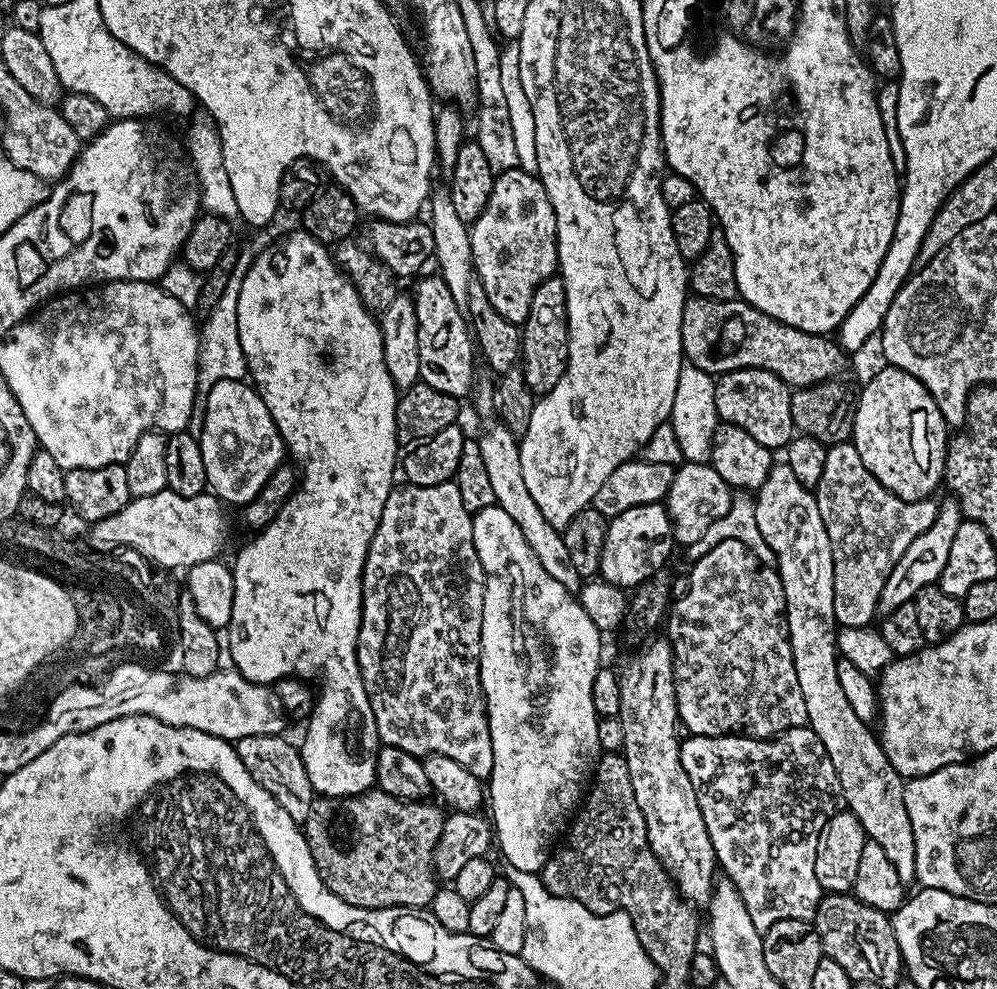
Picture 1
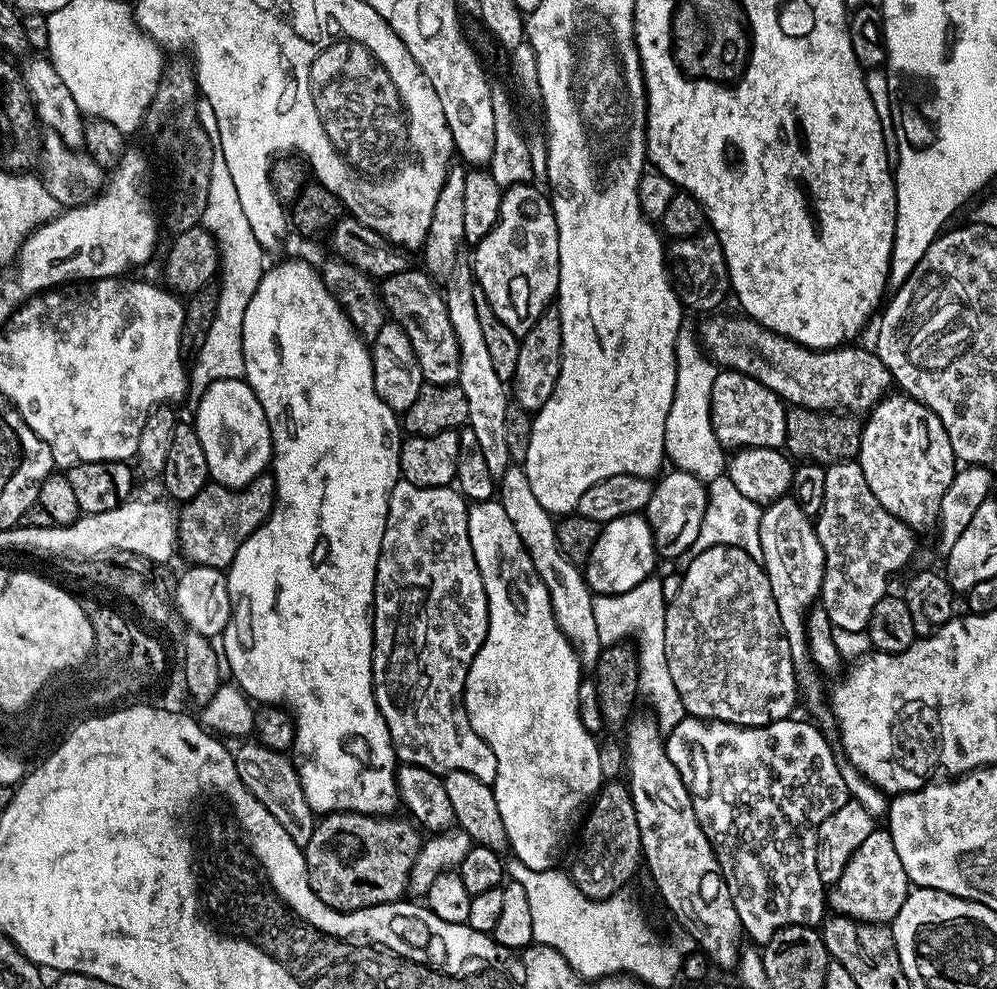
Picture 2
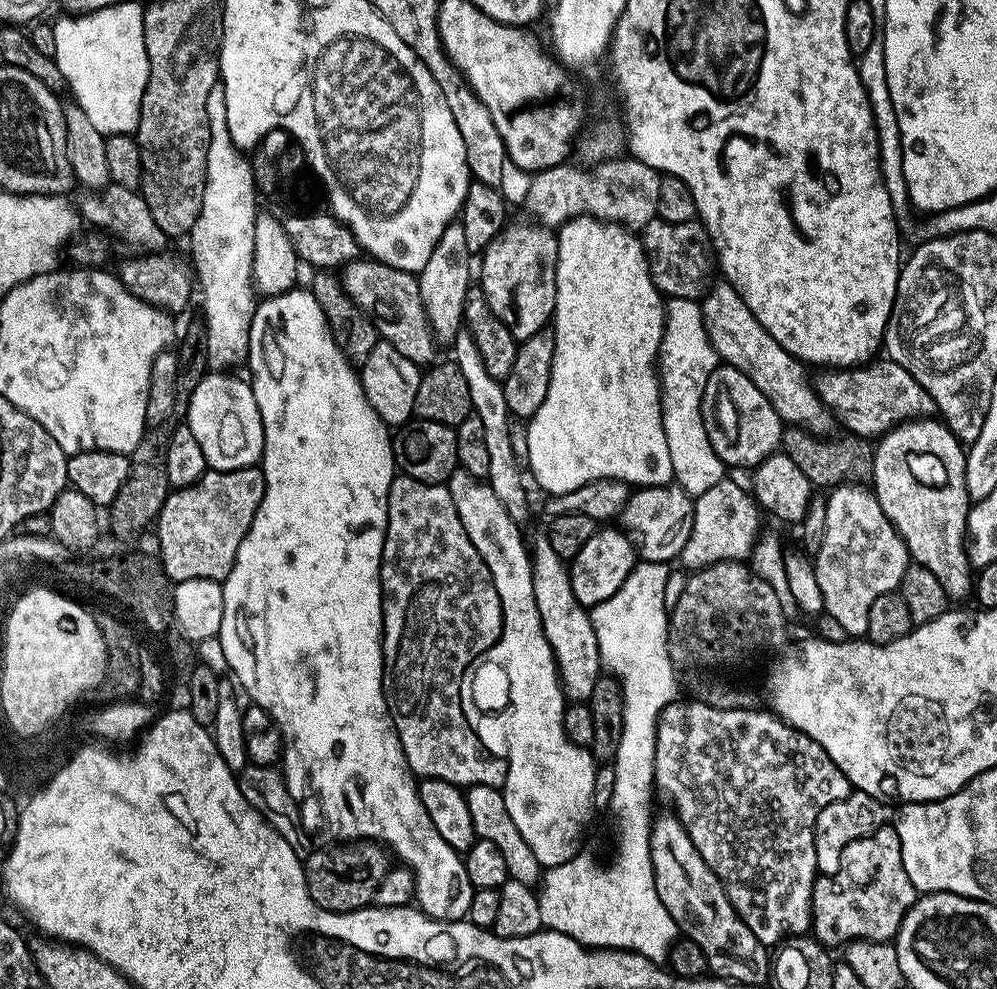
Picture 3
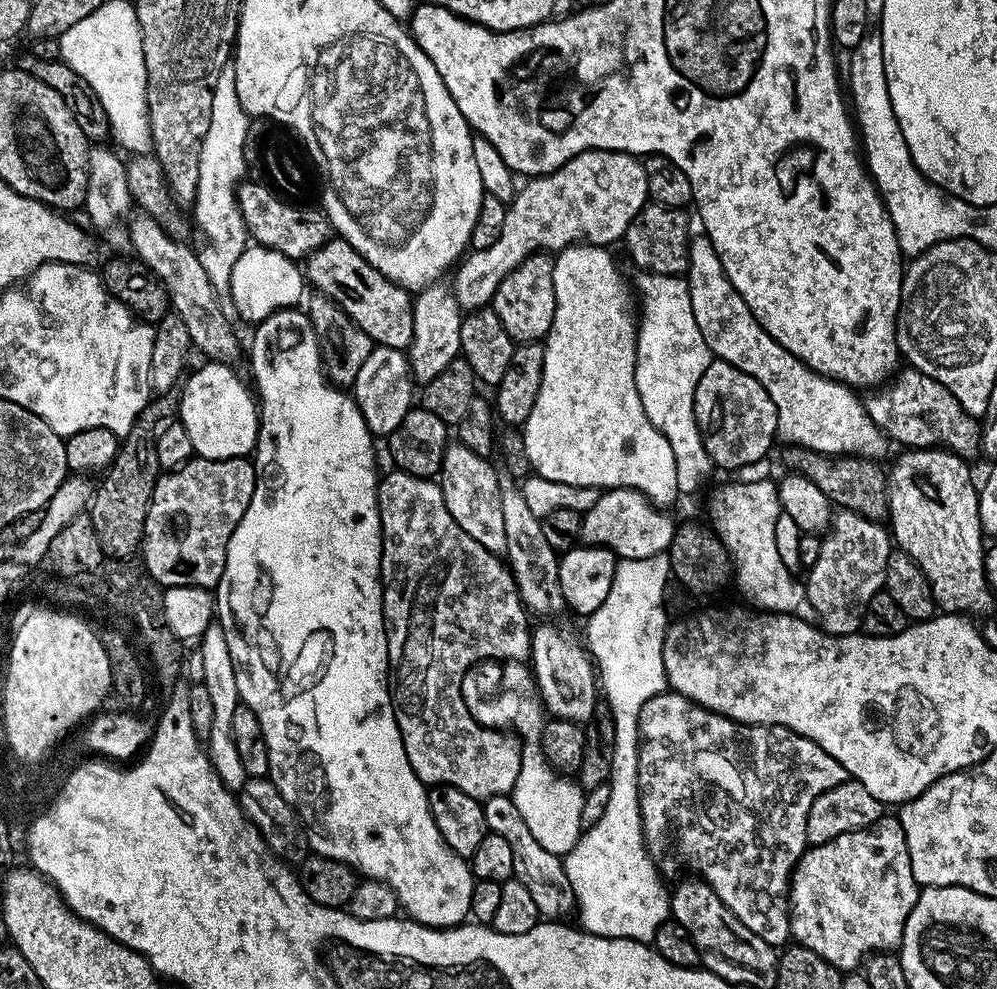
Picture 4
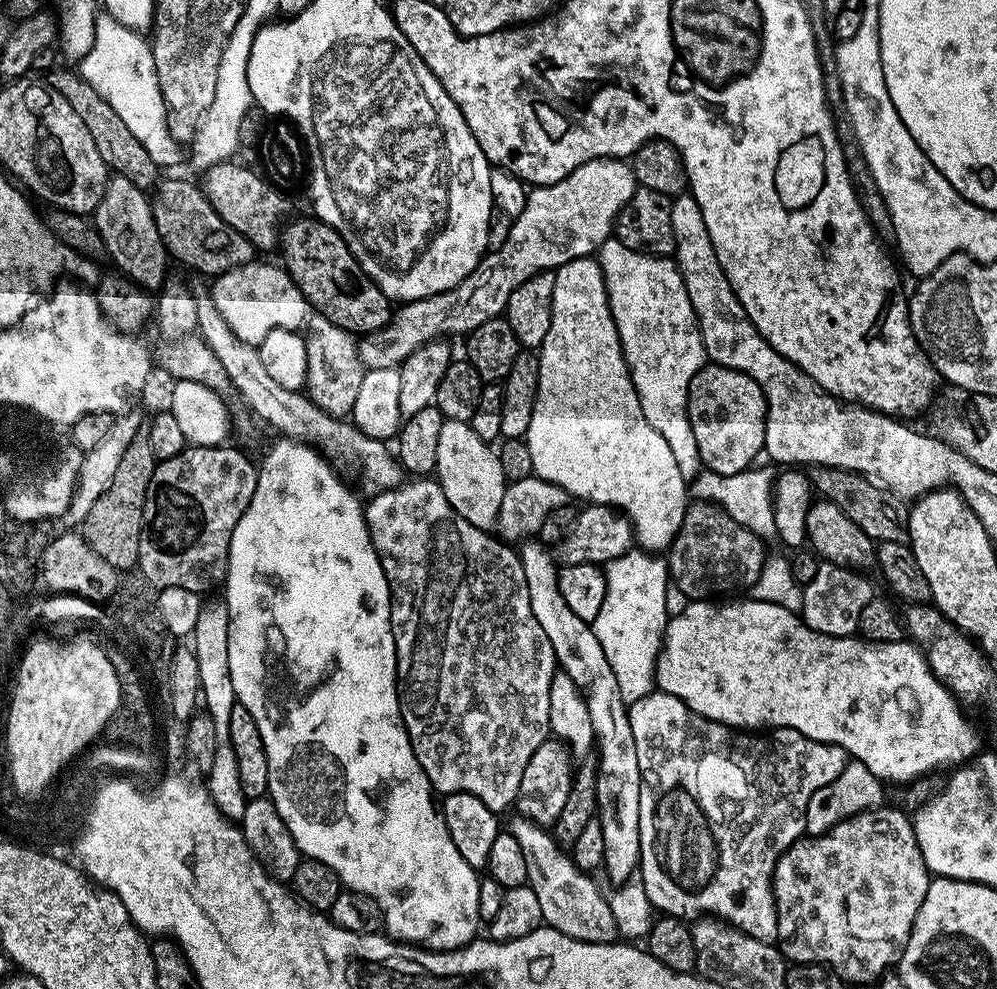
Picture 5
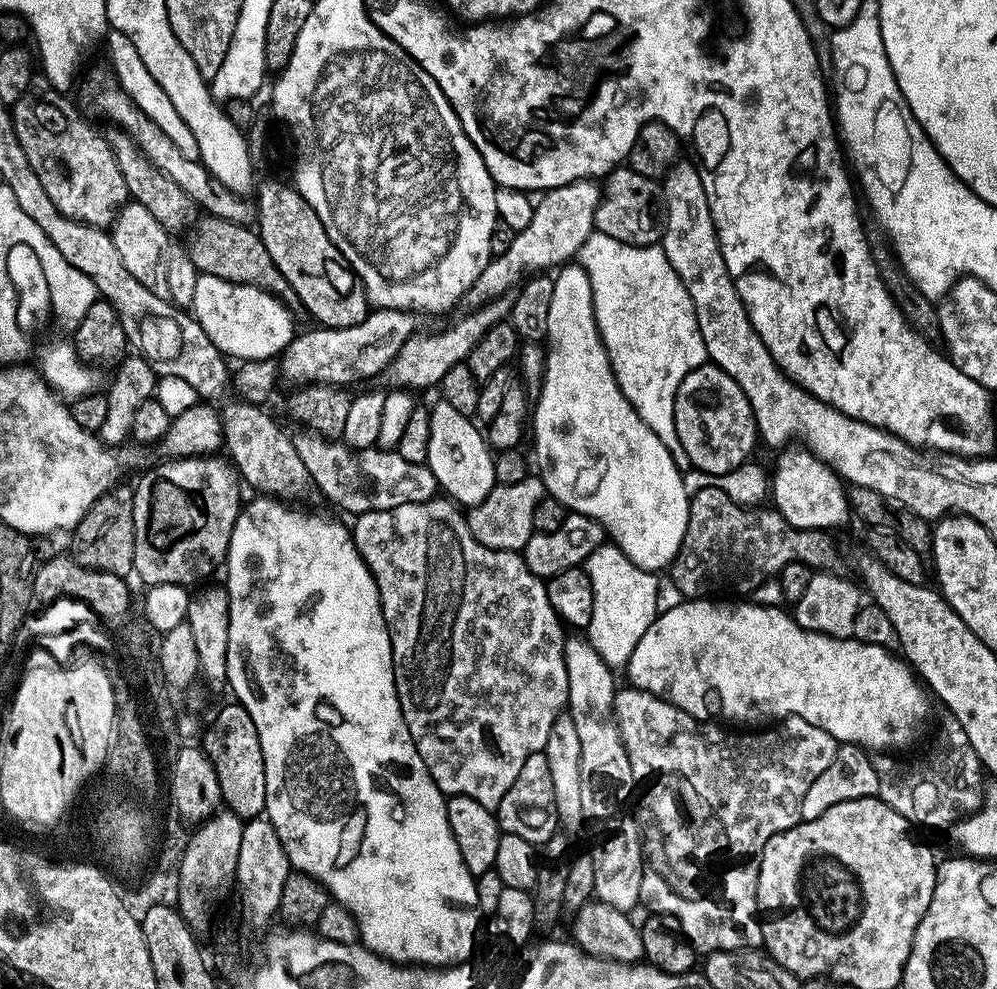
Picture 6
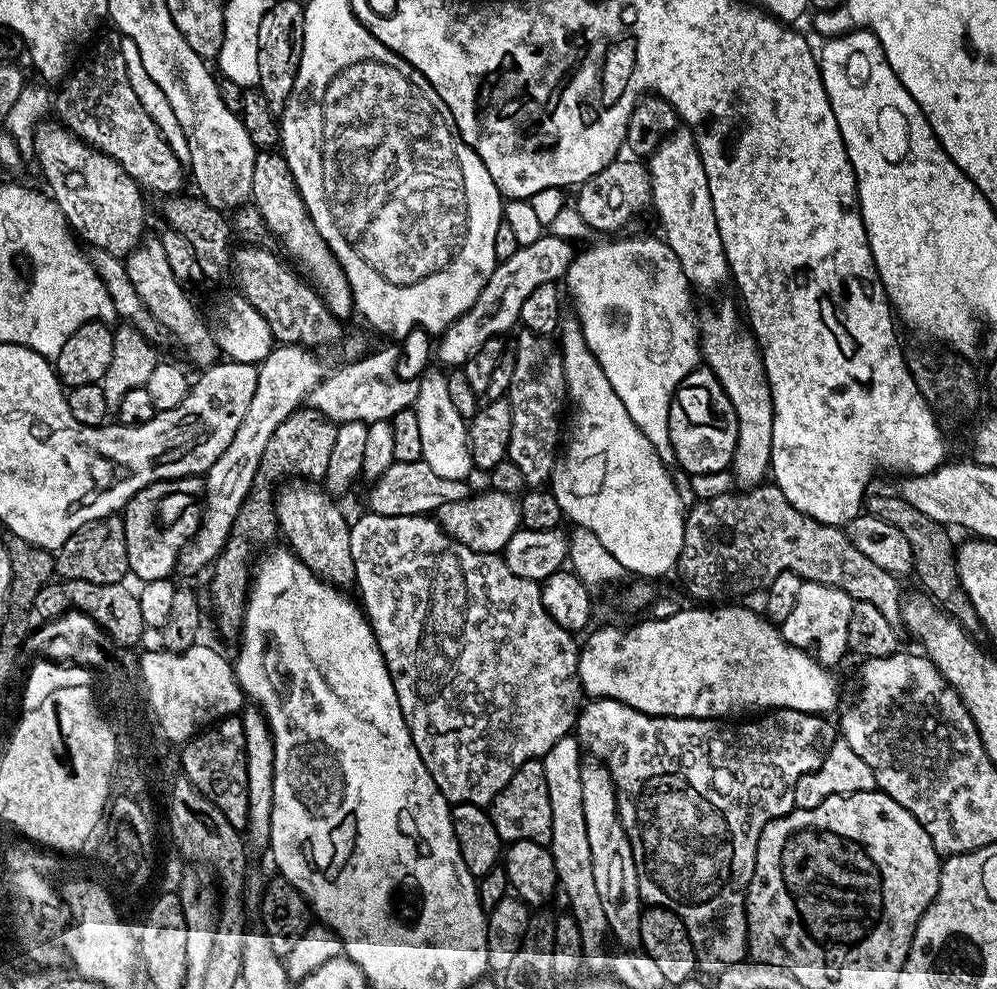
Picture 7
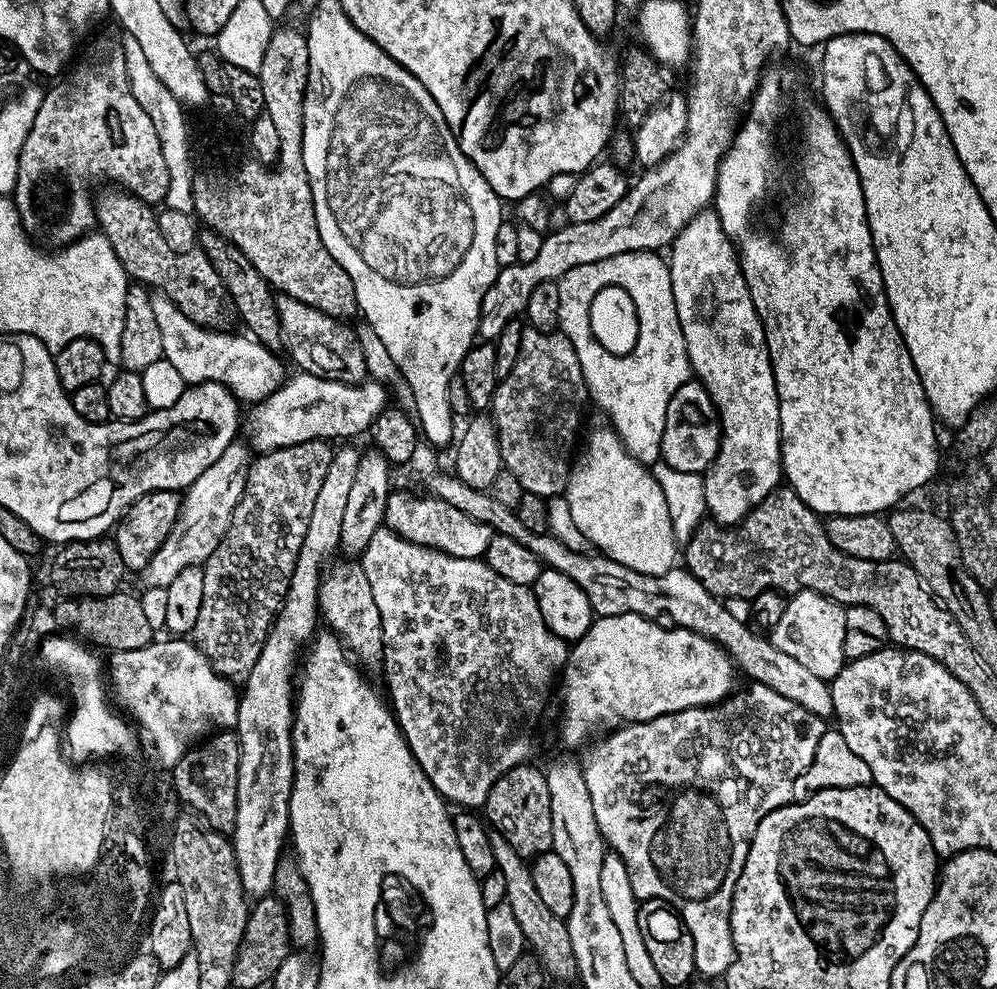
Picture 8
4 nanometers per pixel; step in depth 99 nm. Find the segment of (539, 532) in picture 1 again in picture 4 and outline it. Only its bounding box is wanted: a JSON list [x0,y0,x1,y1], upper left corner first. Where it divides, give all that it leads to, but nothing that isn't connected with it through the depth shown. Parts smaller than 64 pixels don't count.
[530,622,598,725]

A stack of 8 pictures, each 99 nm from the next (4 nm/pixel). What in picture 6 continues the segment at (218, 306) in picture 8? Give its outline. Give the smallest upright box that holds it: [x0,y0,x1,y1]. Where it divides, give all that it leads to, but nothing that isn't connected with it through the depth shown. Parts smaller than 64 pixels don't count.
[10,98,130,229]

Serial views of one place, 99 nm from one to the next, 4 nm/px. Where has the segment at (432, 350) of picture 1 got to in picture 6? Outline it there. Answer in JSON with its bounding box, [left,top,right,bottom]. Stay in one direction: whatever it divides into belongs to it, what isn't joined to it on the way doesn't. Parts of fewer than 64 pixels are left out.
[254,180,370,328]

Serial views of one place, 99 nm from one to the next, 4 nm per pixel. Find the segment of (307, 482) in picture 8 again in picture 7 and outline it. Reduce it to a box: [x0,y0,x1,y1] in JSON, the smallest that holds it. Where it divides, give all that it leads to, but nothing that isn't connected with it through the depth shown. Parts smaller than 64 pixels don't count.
[210,406,337,637]

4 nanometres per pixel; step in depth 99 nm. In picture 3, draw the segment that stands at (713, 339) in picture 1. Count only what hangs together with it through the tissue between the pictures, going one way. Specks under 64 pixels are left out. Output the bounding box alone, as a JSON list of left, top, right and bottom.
[814,358,936,438]

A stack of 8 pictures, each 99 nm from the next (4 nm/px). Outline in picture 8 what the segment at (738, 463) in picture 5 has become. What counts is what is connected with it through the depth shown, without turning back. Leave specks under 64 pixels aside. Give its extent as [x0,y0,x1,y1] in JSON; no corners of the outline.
[660,378,720,473]

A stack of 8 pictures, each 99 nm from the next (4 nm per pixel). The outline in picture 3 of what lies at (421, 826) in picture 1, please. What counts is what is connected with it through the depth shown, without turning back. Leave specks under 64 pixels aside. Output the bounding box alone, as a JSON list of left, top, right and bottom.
[303,842,390,914]

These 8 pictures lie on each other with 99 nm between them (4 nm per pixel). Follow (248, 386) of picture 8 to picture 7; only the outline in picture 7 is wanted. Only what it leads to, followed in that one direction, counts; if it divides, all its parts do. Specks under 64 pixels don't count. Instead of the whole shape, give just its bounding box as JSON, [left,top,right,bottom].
[126,238,218,366]

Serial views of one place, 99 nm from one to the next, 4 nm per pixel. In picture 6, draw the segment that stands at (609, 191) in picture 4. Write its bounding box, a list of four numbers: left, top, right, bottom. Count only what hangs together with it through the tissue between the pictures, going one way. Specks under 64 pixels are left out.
[280,179,601,386]

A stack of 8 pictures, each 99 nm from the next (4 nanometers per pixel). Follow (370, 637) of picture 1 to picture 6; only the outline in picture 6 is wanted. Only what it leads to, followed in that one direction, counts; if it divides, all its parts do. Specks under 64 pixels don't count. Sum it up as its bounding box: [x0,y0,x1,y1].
[350,498,568,810]

